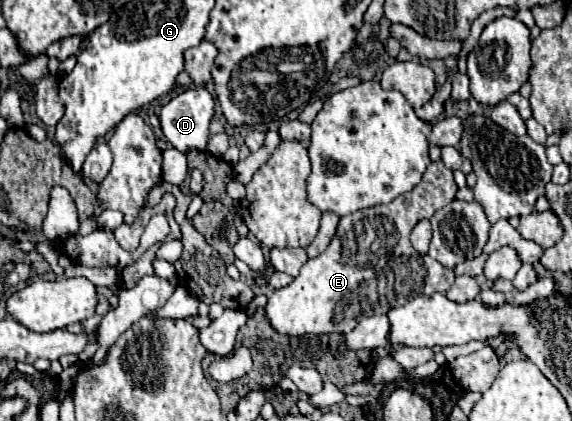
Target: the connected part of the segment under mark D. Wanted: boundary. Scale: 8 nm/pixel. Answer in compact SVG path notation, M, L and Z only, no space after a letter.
M206 87L186 89L184 93L176 95L168 105L164 105L160 111L160 125L162 125L164 139L180 153L206 151L208 141L212 137L210 133L212 117L214 117L214 97L208 93L208 89Z

